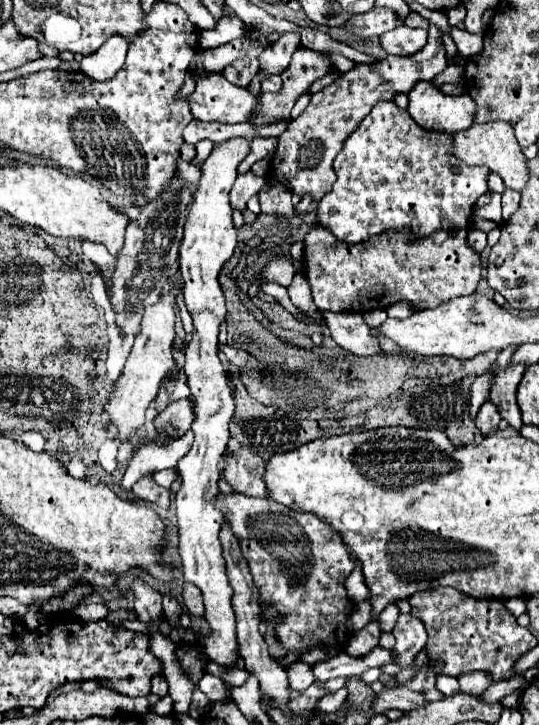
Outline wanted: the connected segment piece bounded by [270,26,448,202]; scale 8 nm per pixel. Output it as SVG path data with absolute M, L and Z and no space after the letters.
M430 26L428 42L420 52L416 52L412 56L386 56L378 64L372 64L372 66L370 64L358 64L354 70L342 74L334 84L312 94L308 108L296 120L288 122L288 128L286 128L286 132L280 134L276 152L270 160L270 180L282 182L292 194L296 194L300 198L310 196L314 202L322 200L332 190L332 184L336 180L334 170L332 170L334 156L340 152L342 140L356 128L356 124L362 120L362 116L366 116L378 100L388 100L388 98L394 100L396 92L406 94L410 90L410 84L414 84L414 80L430 80L432 82L438 74L442 74L446 70L446 66L448 66L448 62L446 62L446 50L442 46L442 34L436 26Z

